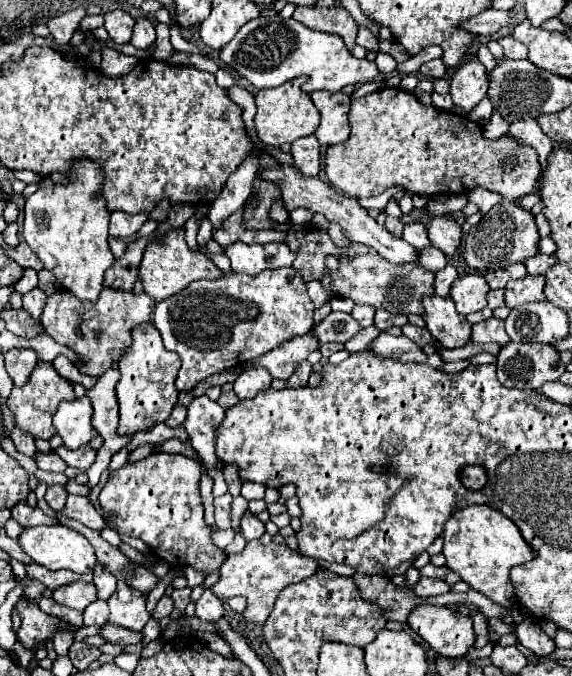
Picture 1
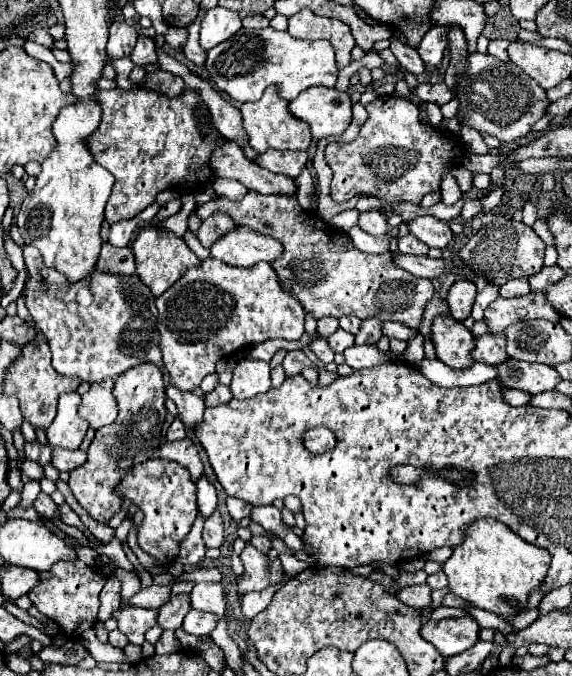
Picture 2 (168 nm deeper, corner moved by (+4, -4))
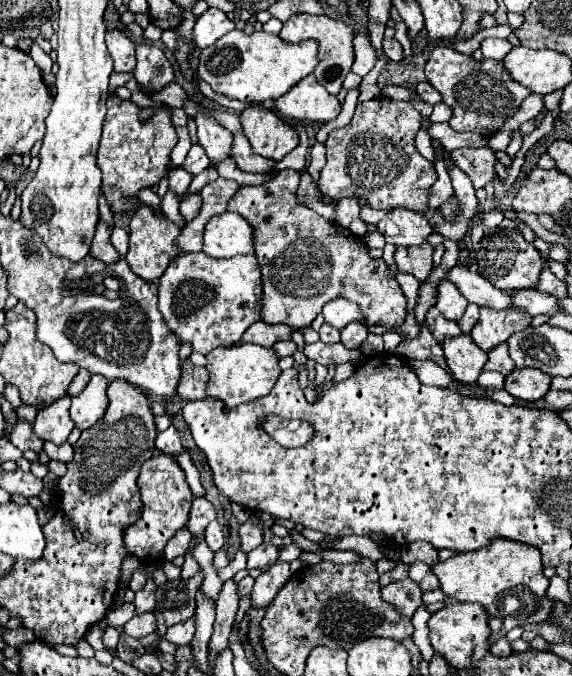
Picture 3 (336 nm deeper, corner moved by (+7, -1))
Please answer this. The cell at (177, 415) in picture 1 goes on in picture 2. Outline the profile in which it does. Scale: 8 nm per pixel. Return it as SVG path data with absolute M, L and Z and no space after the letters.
M175 419L173 425L167 431L167 441L179 441L179 439L185 439L185 437L187 437L187 431L185 431L181 419Z

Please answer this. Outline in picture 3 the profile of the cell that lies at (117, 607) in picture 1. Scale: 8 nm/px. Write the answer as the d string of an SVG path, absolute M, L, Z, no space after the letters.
M144 612L144 614L134 614L132 620L128 620L122 628L126 636L132 638L144 638L156 630L156 616L154 612Z

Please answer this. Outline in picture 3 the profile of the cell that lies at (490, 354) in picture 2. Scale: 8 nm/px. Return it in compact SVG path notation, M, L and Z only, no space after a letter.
M506 342L488 350L488 362L484 364L484 370L496 370L504 376L508 376L508 372L514 370L512 358L508 356L508 344Z

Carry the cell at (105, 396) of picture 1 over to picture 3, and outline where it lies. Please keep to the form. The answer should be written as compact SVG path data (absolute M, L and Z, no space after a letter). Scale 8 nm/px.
M94 374L86 388L72 396L72 406L70 406L70 418L74 420L76 428L86 430L94 426L108 410L108 396L106 396L108 380L100 374Z

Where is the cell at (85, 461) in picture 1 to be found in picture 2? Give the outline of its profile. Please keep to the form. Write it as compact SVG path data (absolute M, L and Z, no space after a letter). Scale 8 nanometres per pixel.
M53 447L53 459L51 459L51 465L57 469L57 471L73 471L77 467L81 467L85 463L87 455L81 451L81 449L75 449L75 451L67 451L67 449L61 449L61 447Z

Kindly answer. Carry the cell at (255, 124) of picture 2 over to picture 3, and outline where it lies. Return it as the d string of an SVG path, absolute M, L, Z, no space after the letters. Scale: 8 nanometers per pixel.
M250 102L248 108L240 112L240 122L252 150L264 158L278 162L300 144L298 130L284 122L276 110L260 102Z

